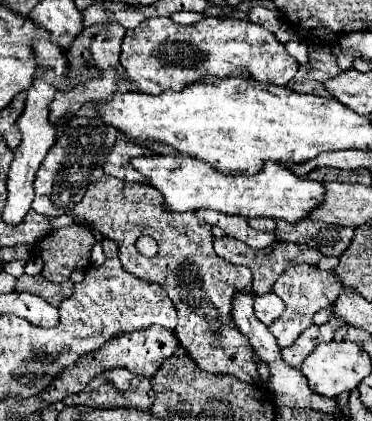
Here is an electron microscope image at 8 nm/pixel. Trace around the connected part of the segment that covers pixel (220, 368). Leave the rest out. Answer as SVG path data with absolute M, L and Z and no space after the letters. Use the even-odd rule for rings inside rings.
M102 176L94 184L90 184L82 202L74 206L74 214L88 220L104 238L110 238L120 246L120 262L126 272L134 274L140 280L160 284L166 290L168 298L174 302L178 310L178 326L174 334L180 340L180 346L184 346L188 356L198 364L198 368L202 368L208 374L230 374L248 384L258 382L260 374L258 374L258 364L254 360L252 346L246 340L246 336L238 332L238 326L234 324L232 314L230 314L234 294L252 292L252 272L246 266L232 266L214 254L214 248L212 248L214 238L210 232L210 226L204 220L200 220L194 212L180 212L180 214L166 212L166 208L162 208L162 194L156 188L124 182L114 176ZM142 234L158 242L158 256L146 258L136 250L134 242Z

